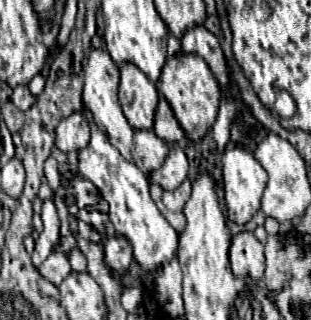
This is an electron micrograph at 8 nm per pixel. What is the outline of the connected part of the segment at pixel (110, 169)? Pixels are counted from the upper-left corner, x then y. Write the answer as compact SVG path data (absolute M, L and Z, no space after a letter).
M90 126L90 133L88 146L78 154L78 170L100 190L102 198L108 202L108 216L116 232L130 240L134 248L134 258L144 270L154 270L170 262L170 258L178 250L178 234L164 220L158 206L150 198L146 174L138 170L134 162L122 158L97 126Z

